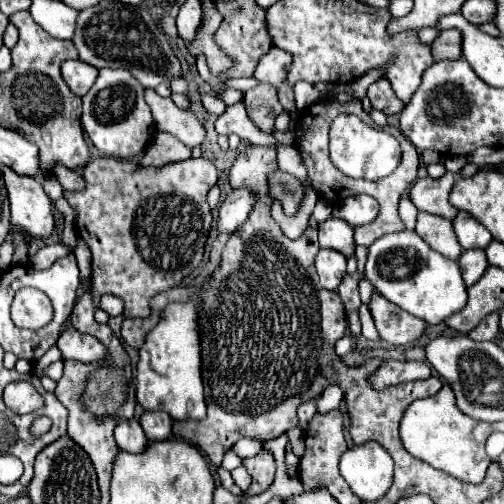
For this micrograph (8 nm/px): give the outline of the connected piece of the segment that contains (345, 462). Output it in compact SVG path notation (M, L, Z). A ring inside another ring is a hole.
M376 442L354 446L340 458L340 472L362 502L376 502L390 490L392 466L392 458Z

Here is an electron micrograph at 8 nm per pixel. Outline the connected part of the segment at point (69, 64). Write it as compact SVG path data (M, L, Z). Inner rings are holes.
M66 60L62 64L62 78L76 96L84 96L94 86L98 70L82 60Z

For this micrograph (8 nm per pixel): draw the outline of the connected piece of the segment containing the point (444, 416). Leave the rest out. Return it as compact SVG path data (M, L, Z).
M448 384L440 388L438 394L414 400L402 420L400 420L400 438L404 448L418 460L430 464L436 470L442 470L462 482L480 484L490 466L490 456L486 454L486 440L494 432L494 424L480 422L456 408L454 392Z

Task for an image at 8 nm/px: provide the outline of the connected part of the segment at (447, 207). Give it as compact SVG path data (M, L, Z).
M446 172L442 178L422 178L416 180L416 184L410 190L410 200L418 210L442 216L452 220L458 210L452 208L448 194L454 186L454 174Z

